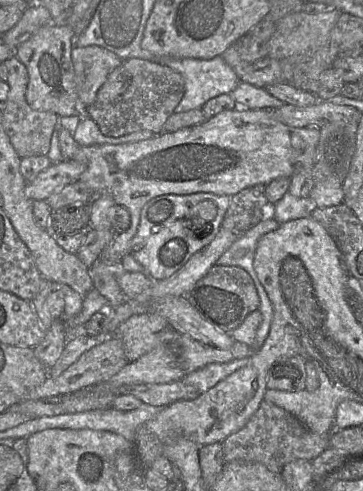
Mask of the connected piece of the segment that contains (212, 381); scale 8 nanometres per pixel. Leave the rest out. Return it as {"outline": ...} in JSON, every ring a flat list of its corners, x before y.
{"outline":[[248,358,236,359,226,363,211,363,187,374,179,381,189,386,192,392,198,393,199,396,209,391,227,376,246,366,247,363]]}

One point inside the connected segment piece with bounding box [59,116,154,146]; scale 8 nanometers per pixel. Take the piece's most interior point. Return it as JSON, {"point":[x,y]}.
{"point":[85,131]}

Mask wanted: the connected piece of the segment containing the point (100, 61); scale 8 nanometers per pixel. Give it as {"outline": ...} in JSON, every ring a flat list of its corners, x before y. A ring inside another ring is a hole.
{"outline":[[96,45,73,46,71,57,77,94,82,103,89,107,109,74,119,67,123,60,112,51]]}

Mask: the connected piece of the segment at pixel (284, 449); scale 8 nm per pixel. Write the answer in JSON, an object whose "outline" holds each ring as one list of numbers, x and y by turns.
{"outline":[[263,400,246,425,222,442,224,462,259,462,274,473,281,473,284,465,291,461,313,460,320,455,329,447,330,436,331,433,312,432,288,411]]}

